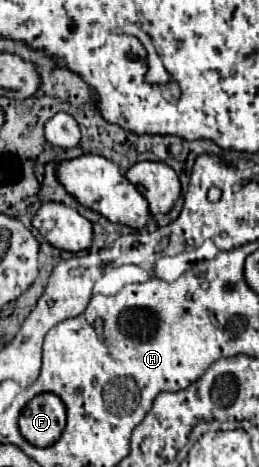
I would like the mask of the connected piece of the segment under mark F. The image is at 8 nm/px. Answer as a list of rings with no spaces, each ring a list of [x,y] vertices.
[[[55,393],[35,395],[21,411],[21,435],[35,447],[53,445],[65,429],[65,403]]]

